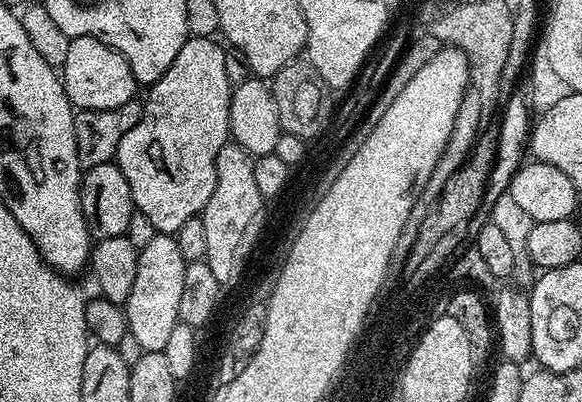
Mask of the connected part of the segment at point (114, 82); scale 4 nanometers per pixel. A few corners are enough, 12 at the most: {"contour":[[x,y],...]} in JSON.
{"contour":[[72,38],[60,77],[71,106],[111,110],[140,87],[120,52]]}

